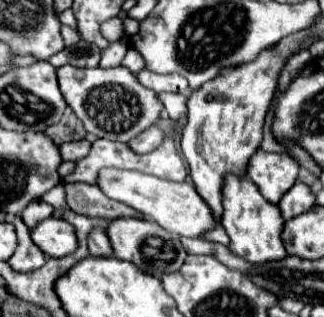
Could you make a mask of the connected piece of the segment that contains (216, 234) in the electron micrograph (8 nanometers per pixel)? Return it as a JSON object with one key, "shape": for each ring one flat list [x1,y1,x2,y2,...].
{"shape":[[219,226,215,229,208,231,206,234,204,234,203,239,212,242,218,242,226,246,230,242,230,239,222,226]]}

